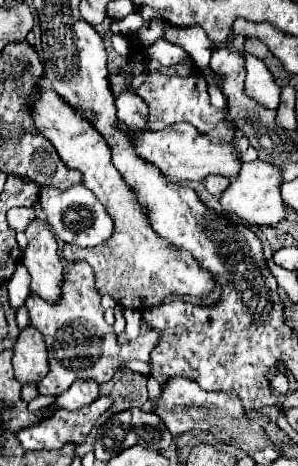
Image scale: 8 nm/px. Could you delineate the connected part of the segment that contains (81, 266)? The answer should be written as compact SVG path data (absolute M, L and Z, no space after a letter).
M76 262L70 266L66 274L66 284L62 288L60 302L48 304L40 296L30 294L26 300L28 314L30 314L30 324L36 326L46 340L48 348L48 362L50 362L50 372L46 378L38 382L40 394L52 394L60 396L76 378L94 378L98 380L98 370L102 374L110 374L106 366L130 362L130 360L144 360L150 362L152 348L158 342L158 332L148 330L142 336L138 336L134 342L128 342L124 346L116 344L116 334L112 326L106 326L102 318L102 308L100 308L100 294L94 288L94 274L92 268L86 262Z

